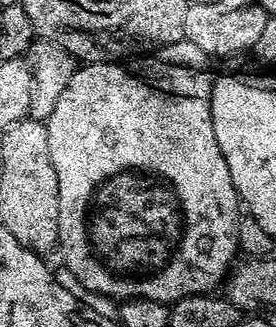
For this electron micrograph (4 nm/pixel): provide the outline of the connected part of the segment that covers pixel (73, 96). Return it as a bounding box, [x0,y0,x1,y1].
[44,38,239,306]

